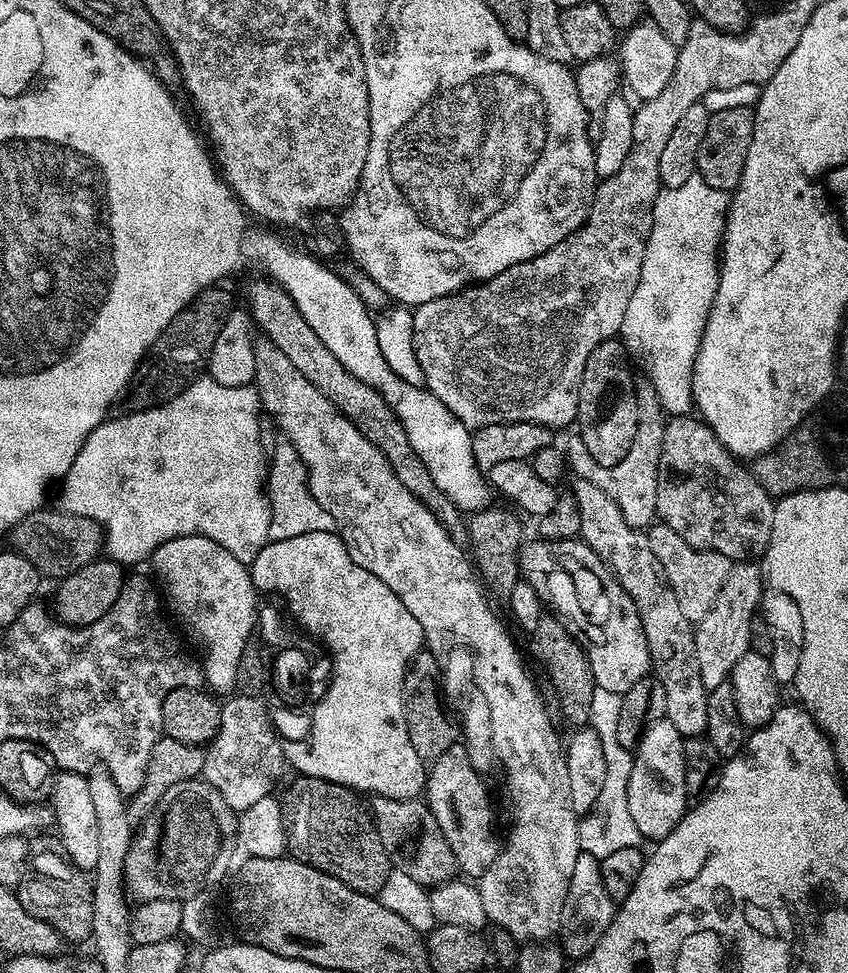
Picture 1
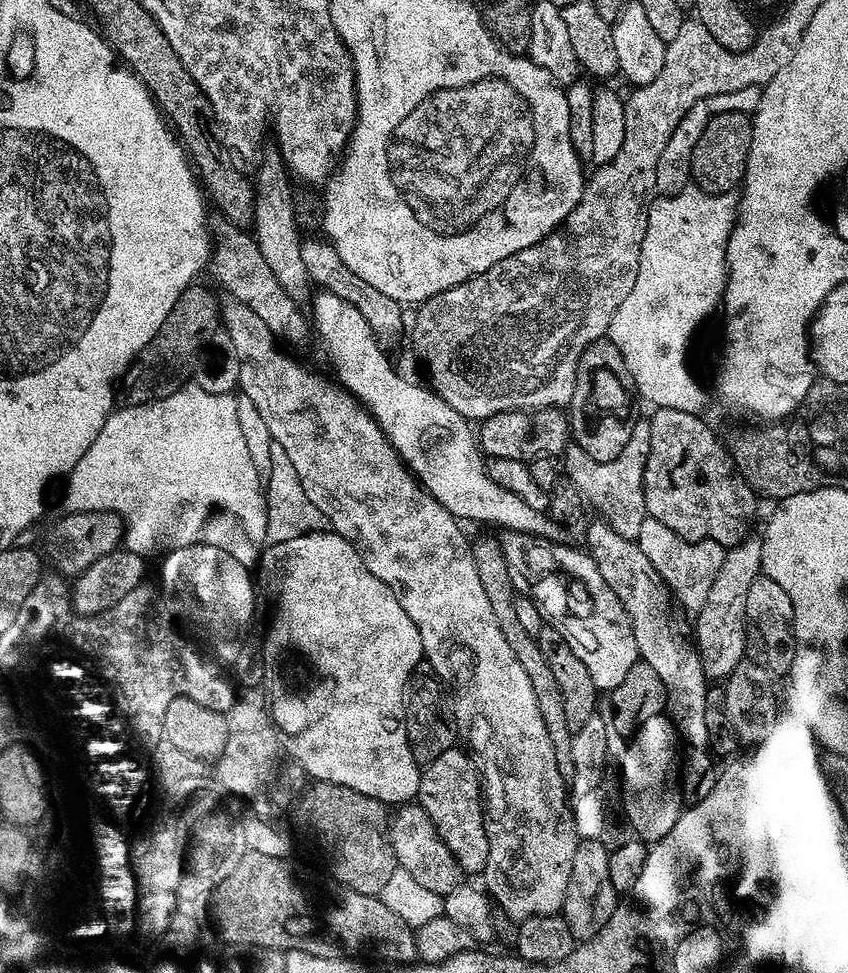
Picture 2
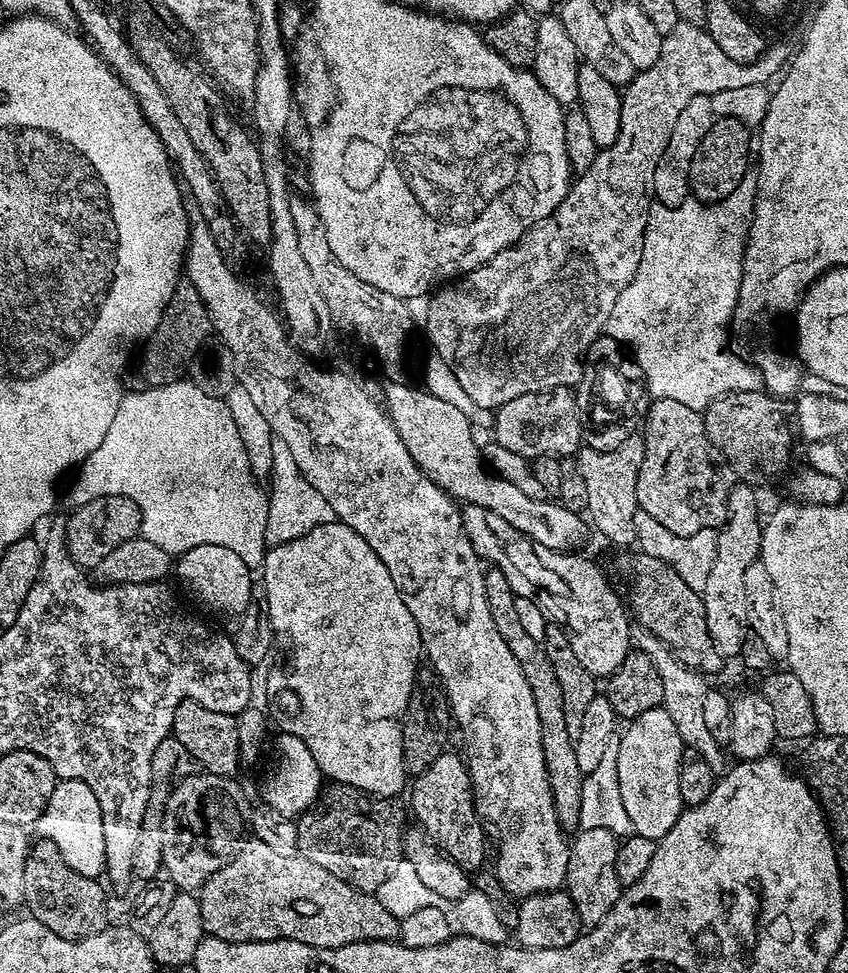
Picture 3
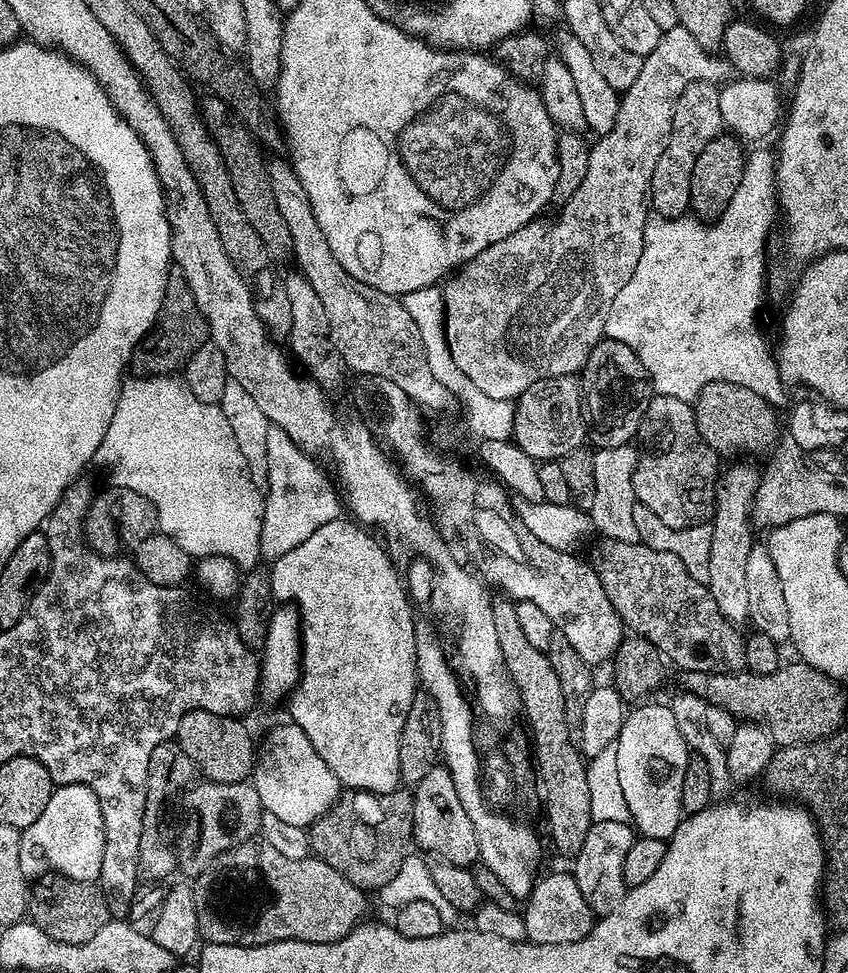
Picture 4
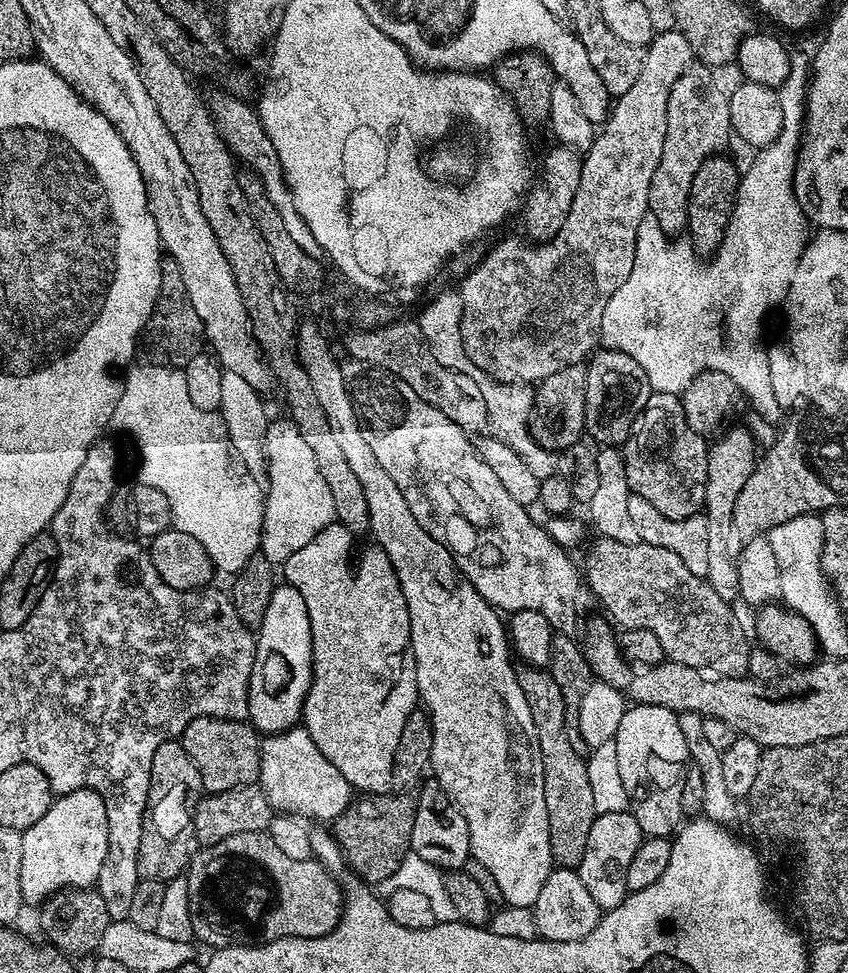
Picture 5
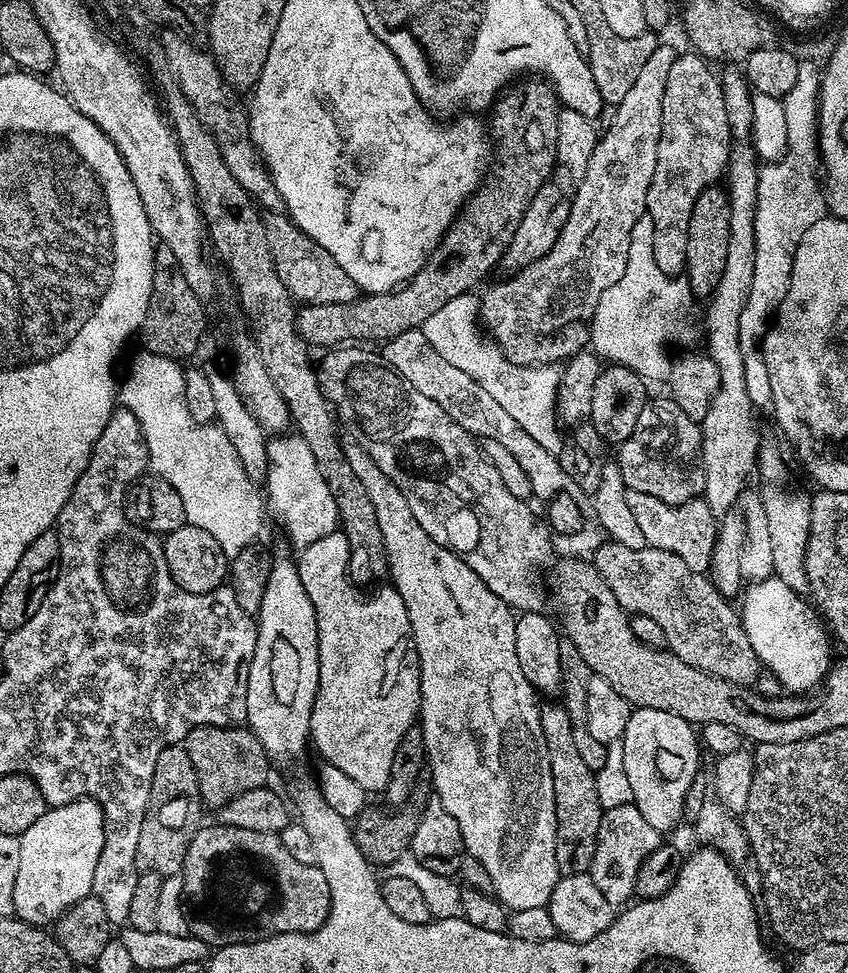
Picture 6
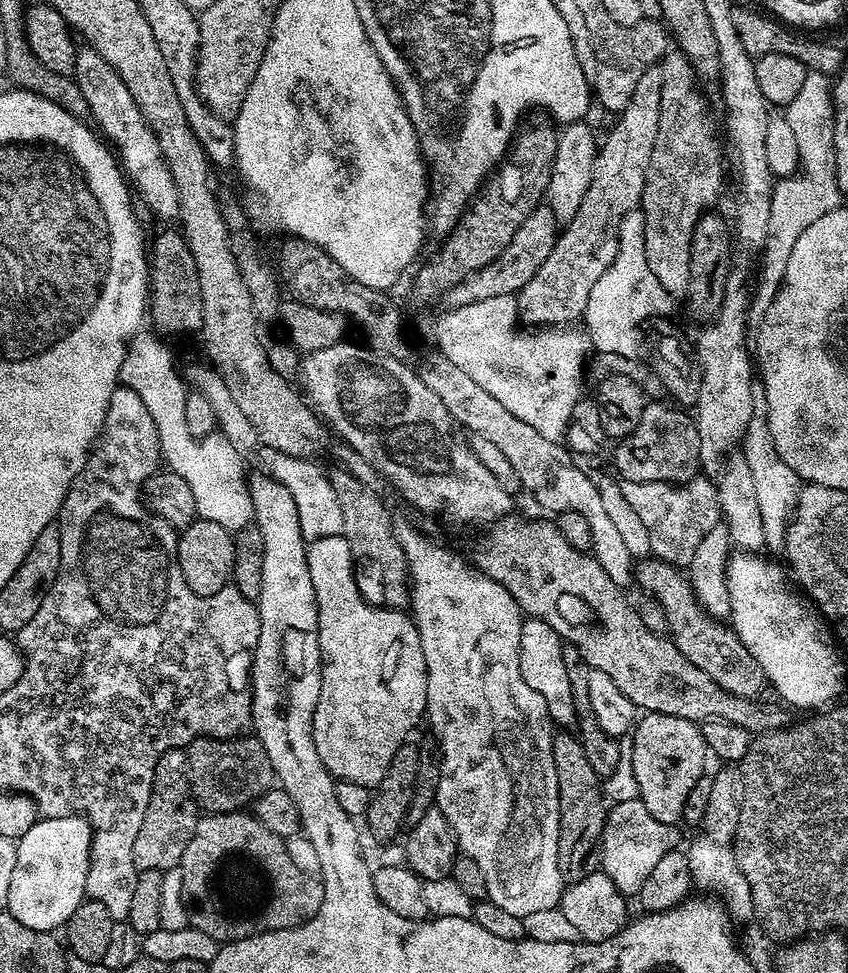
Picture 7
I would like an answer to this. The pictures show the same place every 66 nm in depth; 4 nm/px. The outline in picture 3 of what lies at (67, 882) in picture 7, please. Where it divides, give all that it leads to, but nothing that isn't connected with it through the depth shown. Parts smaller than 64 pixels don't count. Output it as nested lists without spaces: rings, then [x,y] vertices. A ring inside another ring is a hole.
[[[59,779],[50,794],[46,810],[34,826],[39,839],[54,842],[63,861],[84,877],[99,879],[105,868],[105,834],[102,829],[101,806],[94,792],[80,779]]]

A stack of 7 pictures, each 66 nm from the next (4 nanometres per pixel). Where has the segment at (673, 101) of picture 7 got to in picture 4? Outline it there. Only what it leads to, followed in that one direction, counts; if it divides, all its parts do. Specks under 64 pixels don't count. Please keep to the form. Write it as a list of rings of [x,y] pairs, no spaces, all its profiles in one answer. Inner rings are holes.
[[[699,80],[686,90],[682,90],[682,98],[674,106],[674,122],[670,130],[670,142],[666,142],[666,150],[662,150],[662,158],[658,158],[658,166],[654,166],[650,208],[657,216],[682,216],[690,208],[690,174],[694,174],[694,162],[698,154],[715,136],[721,135],[724,128],[722,110],[718,110],[718,94],[720,88],[708,80]]]

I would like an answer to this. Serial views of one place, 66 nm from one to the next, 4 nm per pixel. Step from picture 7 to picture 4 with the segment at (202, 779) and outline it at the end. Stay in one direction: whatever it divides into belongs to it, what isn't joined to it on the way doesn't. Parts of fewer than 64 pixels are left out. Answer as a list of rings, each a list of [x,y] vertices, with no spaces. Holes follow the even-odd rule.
[[[190,710],[178,722],[174,737],[177,744],[190,754],[196,763],[197,773],[214,782],[245,782],[253,775],[254,742],[243,719],[222,714],[210,714],[210,710]]]

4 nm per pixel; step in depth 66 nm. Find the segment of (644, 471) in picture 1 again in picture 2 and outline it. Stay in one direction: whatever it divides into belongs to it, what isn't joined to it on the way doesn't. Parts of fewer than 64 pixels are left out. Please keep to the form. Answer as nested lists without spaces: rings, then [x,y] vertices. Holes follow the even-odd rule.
[[[637,419],[630,442],[626,442],[622,454],[618,454],[618,458],[610,458],[610,462],[598,462],[590,458],[590,454],[586,454],[586,450],[574,442],[569,443],[562,453],[562,468],[567,479],[575,482],[585,501],[593,504],[609,526],[627,540],[635,540],[638,529],[648,515],[644,497],[644,467],[650,454],[650,430],[647,419]]]

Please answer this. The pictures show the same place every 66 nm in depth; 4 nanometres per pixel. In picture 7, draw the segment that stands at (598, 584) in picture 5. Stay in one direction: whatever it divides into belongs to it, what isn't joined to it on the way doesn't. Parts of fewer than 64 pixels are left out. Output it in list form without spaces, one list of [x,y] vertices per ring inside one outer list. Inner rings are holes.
[[[655,558],[641,559],[635,565],[634,580],[650,595],[656,596],[668,619],[670,639],[678,646],[678,650],[682,650],[682,654],[686,654],[686,658],[690,658],[690,662],[694,662],[694,666],[698,666],[698,670],[706,670],[706,674],[710,674],[710,678],[714,678],[722,690],[730,690],[730,694],[738,694],[747,700],[759,697],[765,691],[764,671],[758,658],[746,650],[742,638],[738,638],[731,626],[719,624],[716,621],[719,619],[701,606],[696,591],[692,589],[692,581],[677,565]]]

